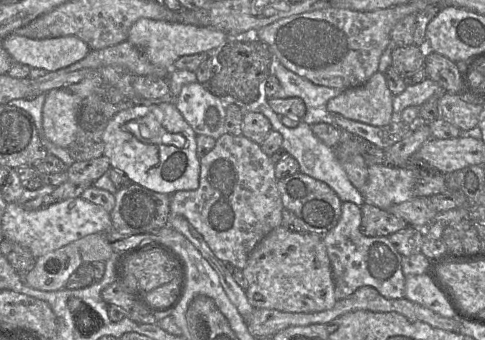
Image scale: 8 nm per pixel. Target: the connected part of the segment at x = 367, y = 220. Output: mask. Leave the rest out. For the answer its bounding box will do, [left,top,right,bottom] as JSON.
[360,203,409,236]

